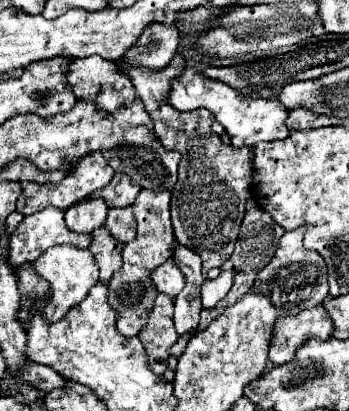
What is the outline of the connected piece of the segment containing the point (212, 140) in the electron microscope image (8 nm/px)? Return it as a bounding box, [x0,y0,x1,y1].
[125,54,253,274]

